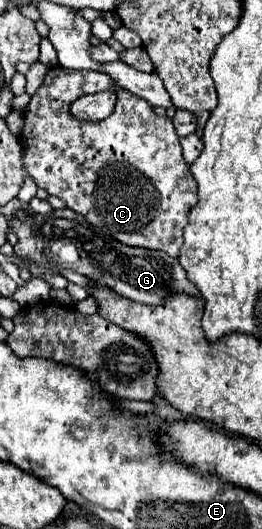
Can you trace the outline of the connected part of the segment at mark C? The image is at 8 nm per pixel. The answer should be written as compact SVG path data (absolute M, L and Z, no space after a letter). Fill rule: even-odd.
M52 67L24 109L24 121L24 163L38 187L44 187L50 195L62 199L66 207L80 213L88 223L108 233L116 241L132 247L166 251L168 255L178 257L184 243L182 229L186 227L186 215L198 199L198 189L194 177L190 175L190 167L182 159L180 139L174 133L174 125L168 117L156 115L144 99L128 89L116 87L112 77L102 71ZM100 91L116 91L116 107L112 115L96 123L76 121L70 115L70 105L82 95Z

